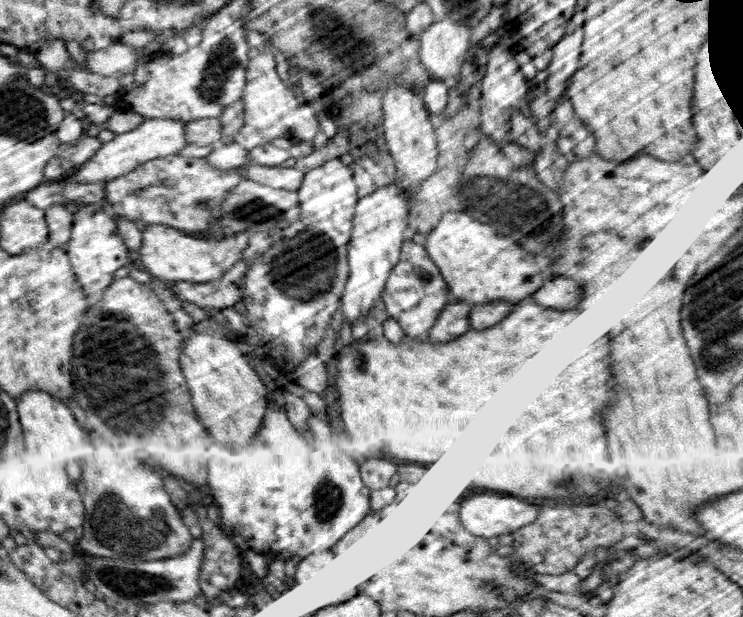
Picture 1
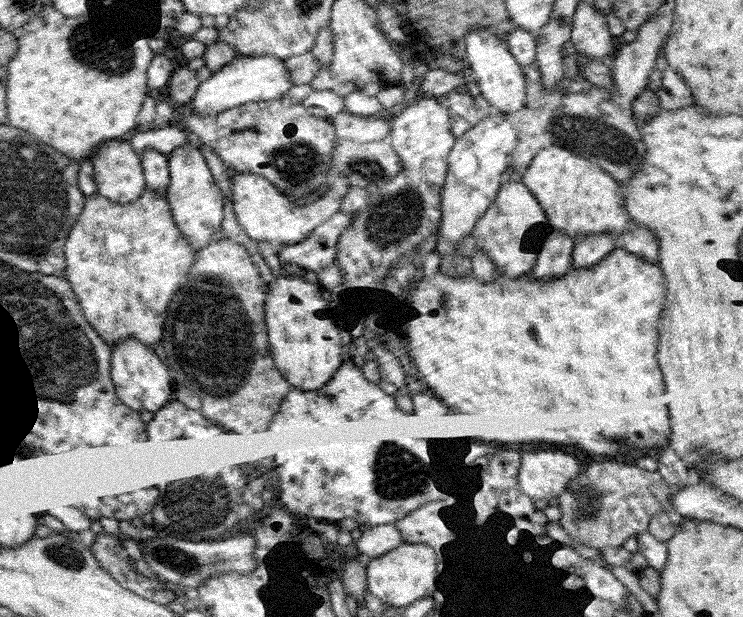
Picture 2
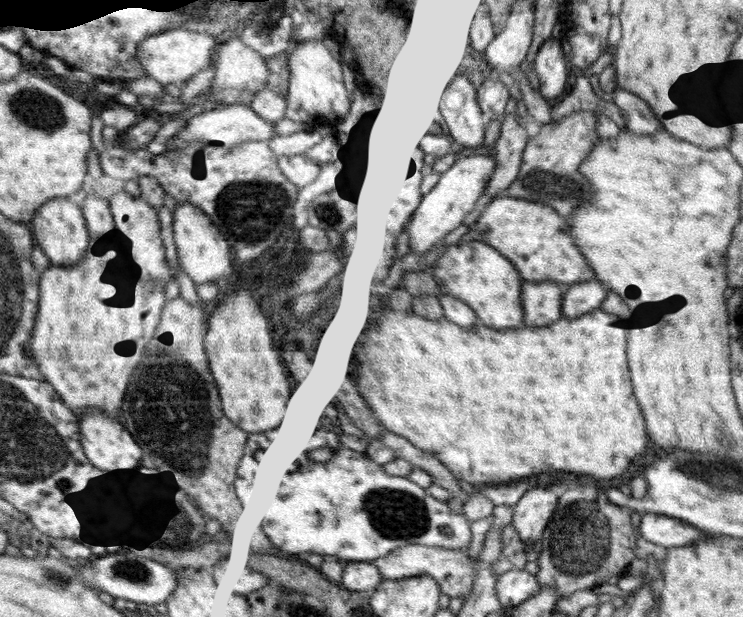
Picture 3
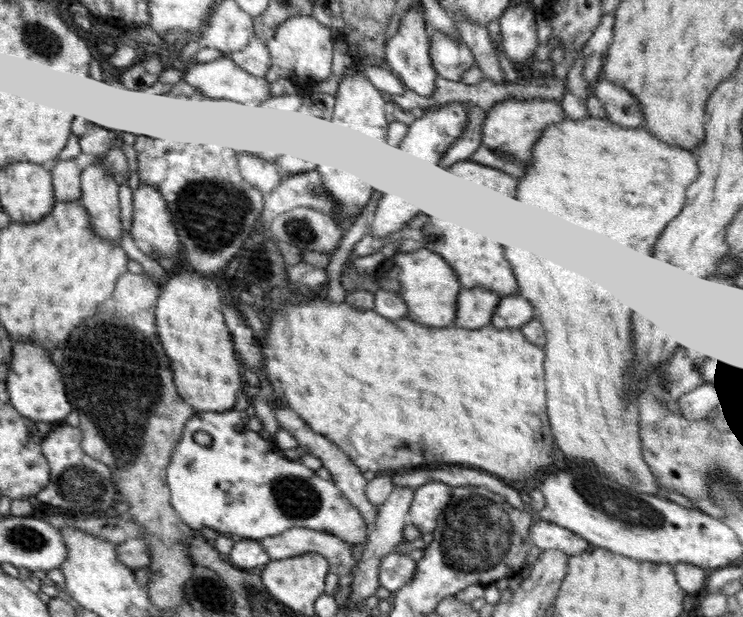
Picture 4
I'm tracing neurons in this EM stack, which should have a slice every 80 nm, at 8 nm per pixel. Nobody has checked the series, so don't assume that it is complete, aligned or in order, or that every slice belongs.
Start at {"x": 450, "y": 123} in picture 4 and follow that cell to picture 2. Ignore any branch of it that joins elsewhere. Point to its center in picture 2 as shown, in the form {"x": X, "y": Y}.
{"x": 479, "y": 162}

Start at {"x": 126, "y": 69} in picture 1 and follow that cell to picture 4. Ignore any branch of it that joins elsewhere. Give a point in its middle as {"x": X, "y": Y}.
{"x": 178, "y": 5}

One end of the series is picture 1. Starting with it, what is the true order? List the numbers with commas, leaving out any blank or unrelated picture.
1, 2, 3, 4

